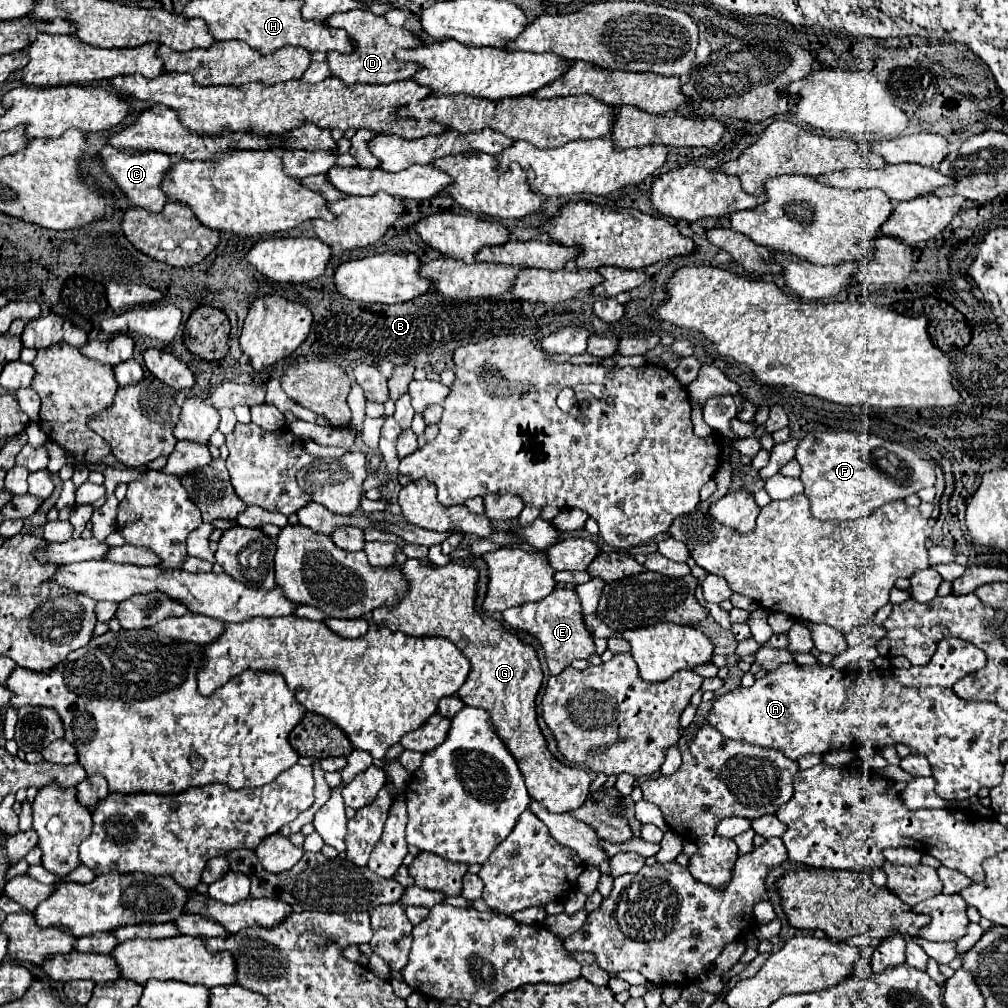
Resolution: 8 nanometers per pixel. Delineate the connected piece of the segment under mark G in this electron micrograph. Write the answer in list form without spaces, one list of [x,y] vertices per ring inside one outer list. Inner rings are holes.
[[[410,558],[402,566],[402,574],[406,576],[406,580],[410,580],[408,596],[404,596],[394,608],[376,608],[372,612],[374,624],[378,628],[388,628],[388,630],[394,630],[394,632],[398,630],[398,632],[404,632],[408,636],[444,636],[452,644],[456,644],[456,648],[460,648],[460,652],[472,664],[468,680],[458,690],[458,698],[466,706],[484,708],[490,714],[492,724],[496,728],[496,734],[500,736],[500,740],[504,742],[508,752],[518,762],[518,768],[520,768],[520,772],[526,780],[526,788],[528,788],[528,794],[532,796],[532,800],[542,802],[550,812],[570,812],[570,810],[578,808],[586,800],[592,780],[590,780],[586,770],[564,766],[548,752],[546,740],[544,740],[544,736],[538,728],[538,722],[536,722],[536,704],[534,704],[536,694],[542,686],[542,678],[544,678],[542,670],[540,670],[540,662],[536,658],[536,652],[530,646],[526,646],[524,642],[520,642],[498,620],[488,618],[486,614],[476,614],[474,596],[476,596],[478,572],[472,566],[458,566],[458,564],[450,562],[442,568],[438,568],[438,566],[432,566],[426,560],[412,560]]]

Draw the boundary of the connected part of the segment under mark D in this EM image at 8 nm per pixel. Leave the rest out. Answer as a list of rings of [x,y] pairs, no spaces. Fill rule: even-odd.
[[[350,10],[346,14],[334,14],[326,20],[326,26],[342,28],[348,32],[348,38],[354,46],[354,52],[340,54],[340,52],[328,52],[328,68],[334,78],[342,80],[344,84],[390,84],[396,80],[408,80],[414,76],[416,64],[410,62],[398,62],[394,60],[394,52],[398,48],[410,48],[418,46],[420,40],[410,34],[404,28],[392,28],[386,24],[384,16],[374,16],[366,10]]]

